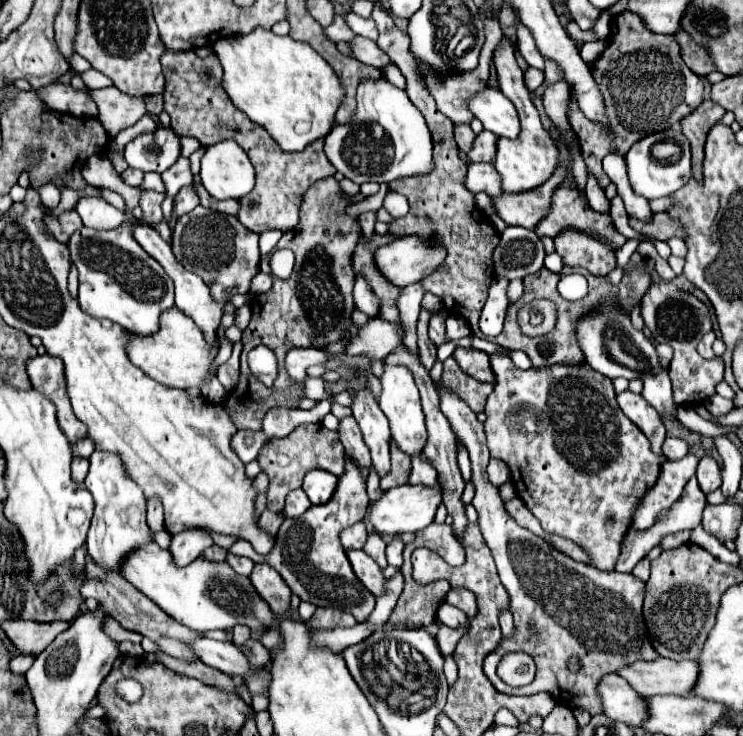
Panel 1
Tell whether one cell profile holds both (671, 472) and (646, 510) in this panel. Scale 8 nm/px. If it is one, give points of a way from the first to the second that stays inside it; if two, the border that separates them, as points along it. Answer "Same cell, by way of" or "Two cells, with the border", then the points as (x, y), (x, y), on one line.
Same cell, by way of (657, 491)

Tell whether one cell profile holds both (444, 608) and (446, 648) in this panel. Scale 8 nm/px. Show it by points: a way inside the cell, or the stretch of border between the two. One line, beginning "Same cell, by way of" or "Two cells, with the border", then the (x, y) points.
Two cells, with the border (440, 625), (449, 626), (450, 628), (455, 629), (466, 626)

